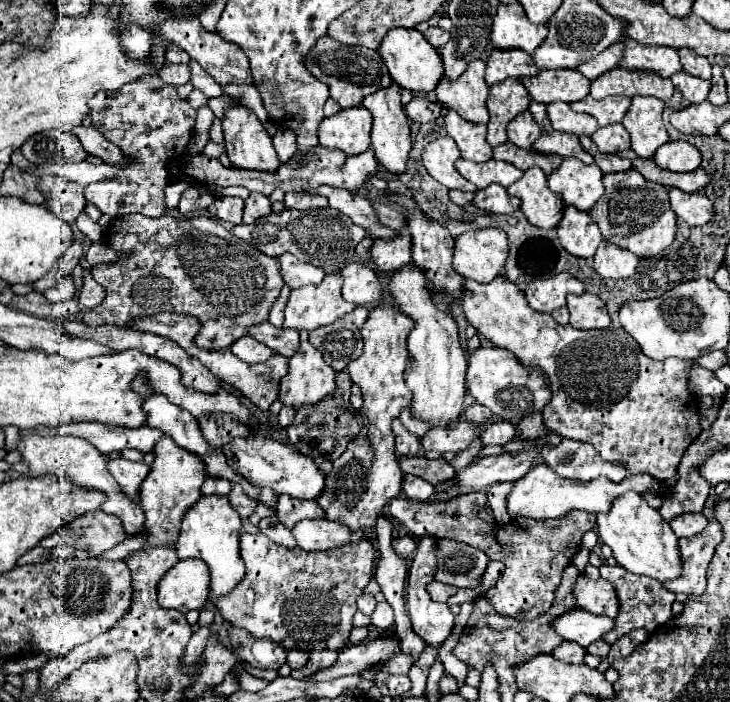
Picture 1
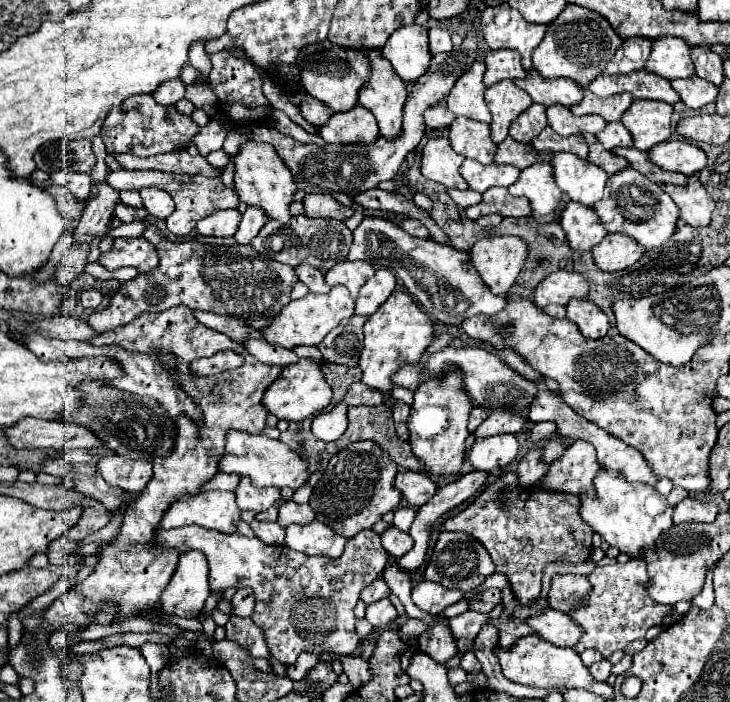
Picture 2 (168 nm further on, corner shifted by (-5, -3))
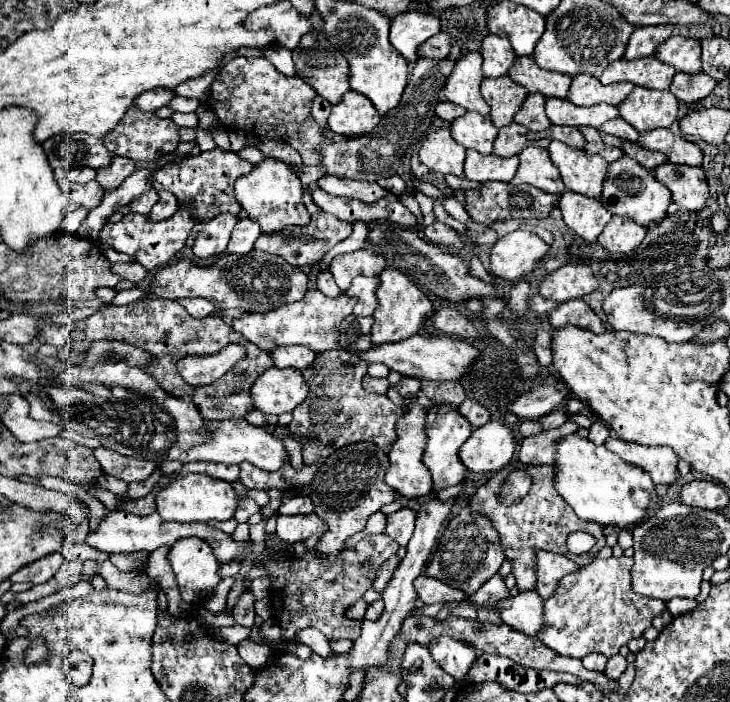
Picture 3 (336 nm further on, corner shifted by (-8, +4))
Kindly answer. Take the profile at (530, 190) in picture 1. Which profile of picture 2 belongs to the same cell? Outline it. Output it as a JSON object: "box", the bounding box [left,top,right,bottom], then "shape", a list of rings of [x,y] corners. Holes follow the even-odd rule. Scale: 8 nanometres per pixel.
{"box":[508,161,570,223],"shape":[[[542,161],[520,171],[514,185],[508,187],[512,195],[524,195],[530,199],[532,215],[538,223],[552,223],[558,219],[562,207],[570,201],[554,183],[552,165]]]}

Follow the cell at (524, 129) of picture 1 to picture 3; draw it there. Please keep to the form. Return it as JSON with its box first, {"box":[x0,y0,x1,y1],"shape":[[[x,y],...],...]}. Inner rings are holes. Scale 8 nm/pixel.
{"box":[515,94,551,132],"shape":[[[529,94],[519,112],[515,114],[515,122],[525,126],[531,132],[545,130],[551,122],[545,114],[545,96],[543,94]]]}

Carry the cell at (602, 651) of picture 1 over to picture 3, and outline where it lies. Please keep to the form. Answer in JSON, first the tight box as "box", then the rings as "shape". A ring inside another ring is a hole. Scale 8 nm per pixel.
{"box":[581,652,607,672],"shape":[[[591,652],[591,654],[587,654],[581,662],[583,662],[583,666],[585,666],[587,670],[603,672],[603,670],[605,670],[605,662],[607,662],[607,658],[605,658],[603,654],[599,654],[599,652]]]}

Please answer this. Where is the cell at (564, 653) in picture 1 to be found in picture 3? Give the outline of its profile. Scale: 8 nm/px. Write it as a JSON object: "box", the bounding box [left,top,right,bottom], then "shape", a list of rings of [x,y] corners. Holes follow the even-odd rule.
{"box":[605,654,627,680],"shape":[[[617,654],[615,658],[609,658],[609,660],[607,660],[605,674],[607,674],[611,680],[617,680],[617,678],[623,674],[625,666],[627,666],[627,660],[625,660],[621,654]]]}

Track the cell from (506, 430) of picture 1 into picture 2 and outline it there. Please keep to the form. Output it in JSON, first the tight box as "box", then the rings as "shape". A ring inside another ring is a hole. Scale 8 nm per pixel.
{"box":[468,435,518,471],"shape":[[[492,435],[474,441],[468,451],[468,461],[476,471],[494,471],[506,467],[518,453],[518,439],[514,435]]]}

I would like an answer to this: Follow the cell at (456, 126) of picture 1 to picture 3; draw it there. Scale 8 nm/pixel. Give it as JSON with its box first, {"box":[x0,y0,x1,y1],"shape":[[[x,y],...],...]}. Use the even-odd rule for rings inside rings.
{"box":[451,112,497,154],"shape":[[[465,112],[461,118],[455,118],[451,122],[451,134],[453,138],[465,146],[473,148],[481,154],[493,152],[493,142],[497,138],[497,128],[493,126],[489,116],[481,116],[477,112]]]}

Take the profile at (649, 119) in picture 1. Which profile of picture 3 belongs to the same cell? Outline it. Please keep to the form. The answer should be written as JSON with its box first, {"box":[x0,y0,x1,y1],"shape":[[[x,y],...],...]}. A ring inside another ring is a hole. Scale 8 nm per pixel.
{"box":[619,88,679,132],"shape":[[[635,88],[619,106],[619,116],[639,132],[669,128],[677,118],[679,100],[671,92]]]}

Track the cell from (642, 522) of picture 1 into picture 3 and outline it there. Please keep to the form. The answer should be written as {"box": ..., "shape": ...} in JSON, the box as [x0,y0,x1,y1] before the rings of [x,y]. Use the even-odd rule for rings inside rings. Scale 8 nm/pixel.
{"box":[555,434,659,530],"shape":[[[577,434],[565,436],[557,444],[555,454],[555,488],[583,520],[597,522],[601,526],[613,526],[615,530],[633,530],[639,522],[653,516],[659,508],[659,494],[649,474],[629,462],[621,460],[605,446],[595,446],[587,438]]]}

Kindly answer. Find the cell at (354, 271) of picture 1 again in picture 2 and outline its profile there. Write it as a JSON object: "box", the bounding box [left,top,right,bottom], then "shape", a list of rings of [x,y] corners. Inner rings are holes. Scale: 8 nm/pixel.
{"box":[326,261,374,299],"shape":[[[344,261],[334,265],[328,273],[326,273],[326,283],[330,287],[336,285],[344,285],[350,291],[350,297],[356,299],[360,287],[374,275],[374,267],[368,265],[366,261]]]}

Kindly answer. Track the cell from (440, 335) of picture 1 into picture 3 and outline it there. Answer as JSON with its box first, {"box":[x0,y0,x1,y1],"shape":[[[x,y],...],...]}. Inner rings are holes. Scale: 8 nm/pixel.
{"box":[423,402,473,490],"shape":[[[433,402],[433,408],[427,412],[427,446],[423,452],[423,464],[429,468],[433,476],[433,490],[455,486],[465,478],[467,468],[459,458],[459,448],[471,436],[471,432],[473,428],[469,420],[455,406],[451,406],[449,402]]]}

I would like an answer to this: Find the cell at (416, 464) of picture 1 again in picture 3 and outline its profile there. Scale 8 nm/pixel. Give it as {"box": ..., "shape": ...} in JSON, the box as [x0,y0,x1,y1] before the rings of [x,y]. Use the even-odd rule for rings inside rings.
{"box":[289,350,405,466],"shape":[[[325,350],[325,352],[317,354],[315,366],[309,366],[303,372],[311,390],[309,390],[307,400],[299,406],[299,412],[293,412],[293,420],[289,424],[289,430],[295,436],[299,436],[303,442],[303,464],[305,466],[313,466],[313,464],[319,466],[337,448],[343,448],[353,442],[369,440],[369,442],[381,446],[383,450],[389,450],[393,446],[393,442],[397,440],[395,426],[397,426],[397,420],[403,418],[405,412],[401,406],[395,406],[387,396],[371,394],[361,388],[361,378],[367,374],[367,368],[369,368],[369,362],[365,362],[357,354],[349,354],[347,350]]]}

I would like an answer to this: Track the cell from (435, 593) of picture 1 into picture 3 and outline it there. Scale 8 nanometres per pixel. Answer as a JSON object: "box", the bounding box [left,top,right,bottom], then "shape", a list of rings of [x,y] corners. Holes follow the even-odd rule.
{"box":[415,574,467,604],"shape":[[[421,574],[415,582],[415,590],[417,596],[421,598],[421,602],[425,604],[449,604],[449,602],[463,602],[467,598],[467,594],[463,590],[451,588],[441,580],[433,580],[425,574]]]}

